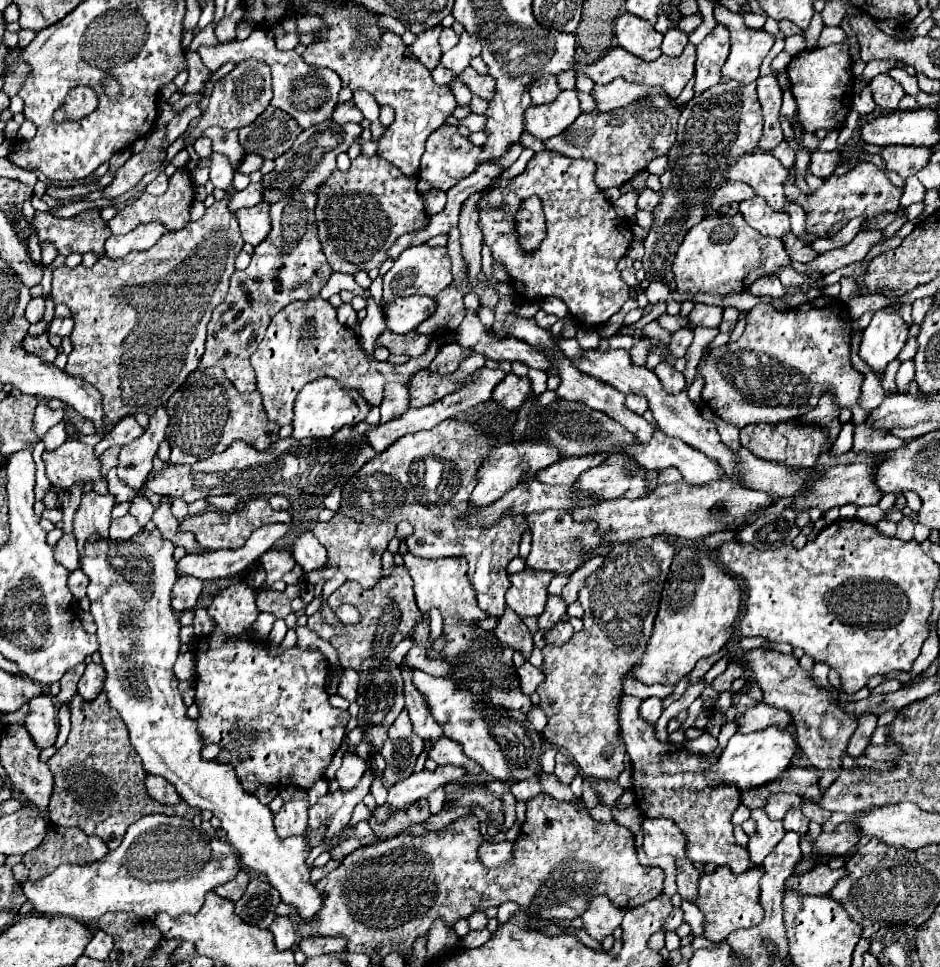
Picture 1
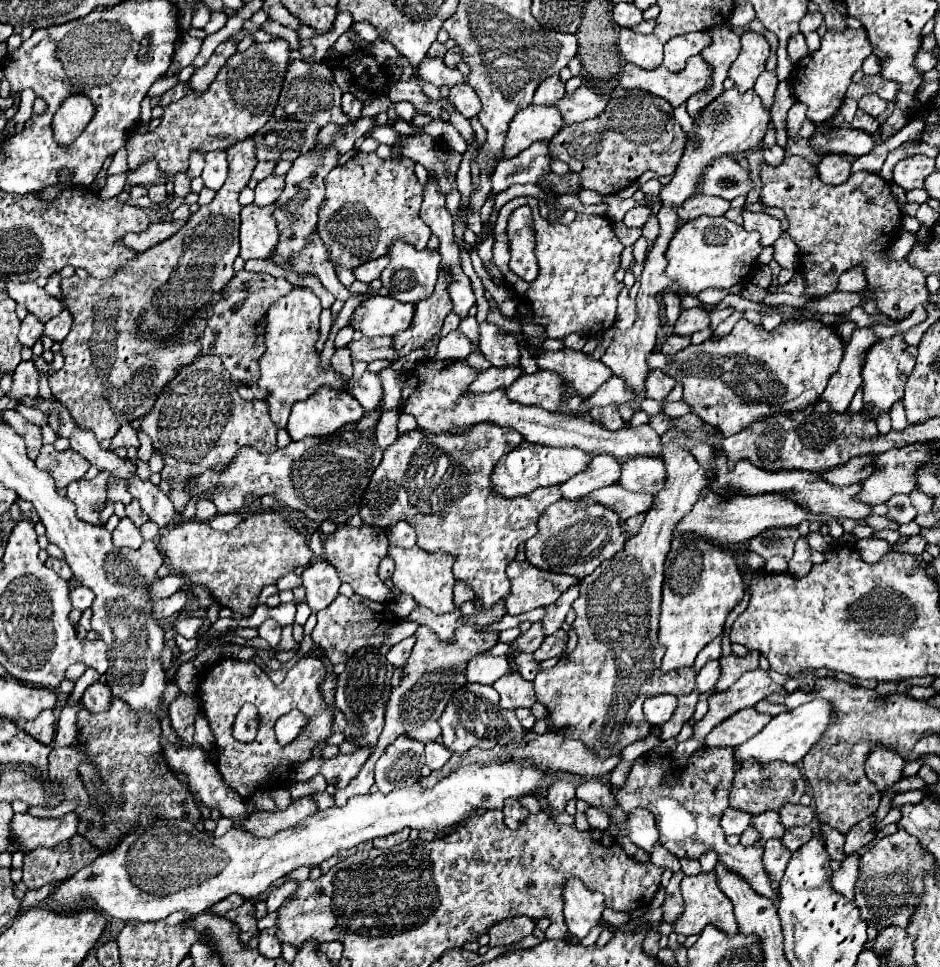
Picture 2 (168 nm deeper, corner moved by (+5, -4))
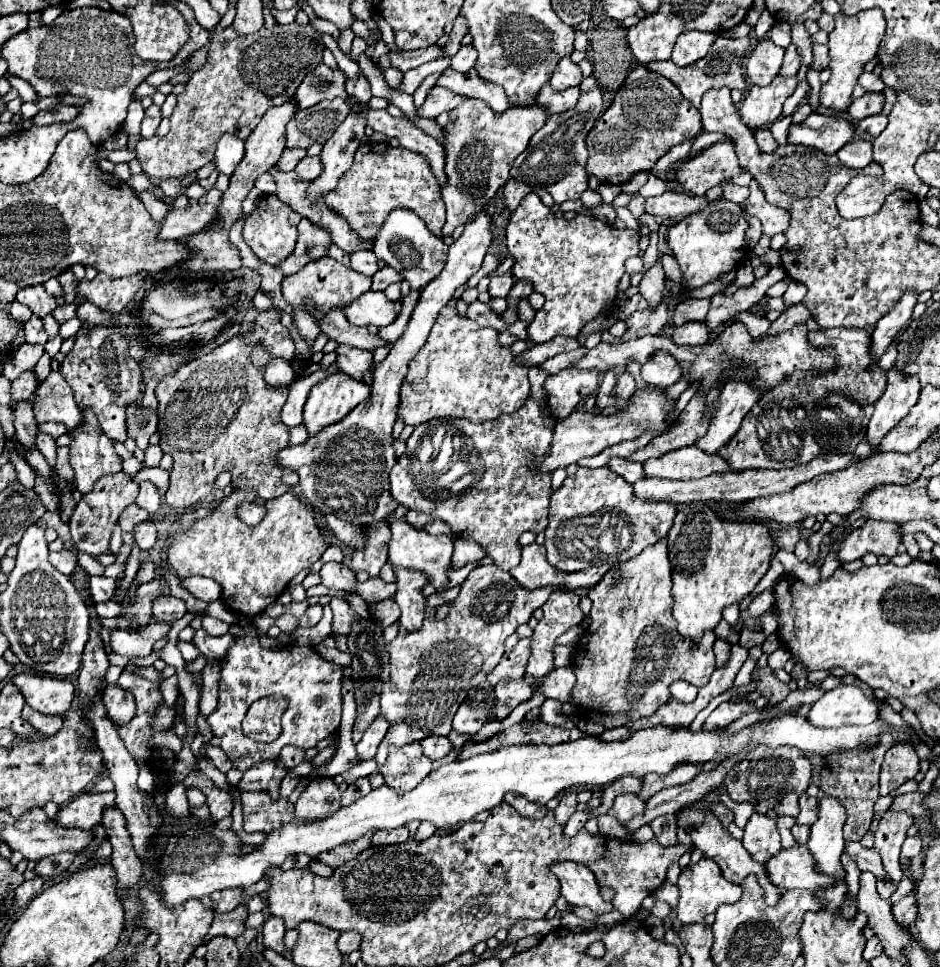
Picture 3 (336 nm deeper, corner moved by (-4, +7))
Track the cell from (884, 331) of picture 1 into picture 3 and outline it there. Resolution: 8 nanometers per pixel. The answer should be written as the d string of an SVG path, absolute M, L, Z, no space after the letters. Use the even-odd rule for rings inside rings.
M896 367L888 371L888 385L884 395L874 403L874 415L870 419L866 439L872 445L872 453L878 453L884 435L894 429L916 405L920 395L920 383L916 377L904 377Z

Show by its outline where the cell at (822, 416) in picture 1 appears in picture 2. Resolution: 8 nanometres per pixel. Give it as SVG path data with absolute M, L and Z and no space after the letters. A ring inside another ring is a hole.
M859 328L845 346L843 360L821 396L821 400L827 400L835 412L847 412L855 392L861 388L861 354L877 340L879 338L869 328Z

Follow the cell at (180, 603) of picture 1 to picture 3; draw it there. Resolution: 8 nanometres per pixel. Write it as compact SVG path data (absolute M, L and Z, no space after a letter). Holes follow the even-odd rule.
M156 597L156 601L152 601L152 619L154 621L166 621L166 623L174 623L178 619L182 619L186 615L186 605L184 601L176 599L176 597Z

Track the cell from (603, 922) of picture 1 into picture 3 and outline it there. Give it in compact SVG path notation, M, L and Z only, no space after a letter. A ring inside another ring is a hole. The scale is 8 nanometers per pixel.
M560 861L552 865L552 873L560 881L562 897L576 907L590 907L596 915L604 915L612 911L612 903L604 901L598 891L598 883L594 873L580 863Z

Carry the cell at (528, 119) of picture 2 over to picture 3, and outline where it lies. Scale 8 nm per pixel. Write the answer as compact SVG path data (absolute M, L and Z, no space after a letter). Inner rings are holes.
M466 99L450 111L450 121L442 127L442 145L446 149L444 171L448 177L448 185L442 185L442 199L448 215L444 237L450 237L458 225L466 225L472 215L480 213L490 203L496 191L510 179L514 159L528 147L528 141L546 119L548 113L540 105L514 107L506 113L494 113L480 99Z

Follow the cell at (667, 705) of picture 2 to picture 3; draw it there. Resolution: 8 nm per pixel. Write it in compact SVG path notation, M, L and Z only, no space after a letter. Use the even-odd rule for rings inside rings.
M676 681L670 685L670 693L674 699L678 699L680 703L692 703L696 699L696 693L700 689L688 681Z

